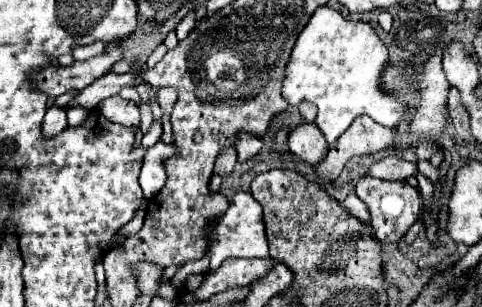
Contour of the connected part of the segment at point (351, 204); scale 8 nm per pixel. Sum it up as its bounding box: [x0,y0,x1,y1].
[344,192,370,220]

